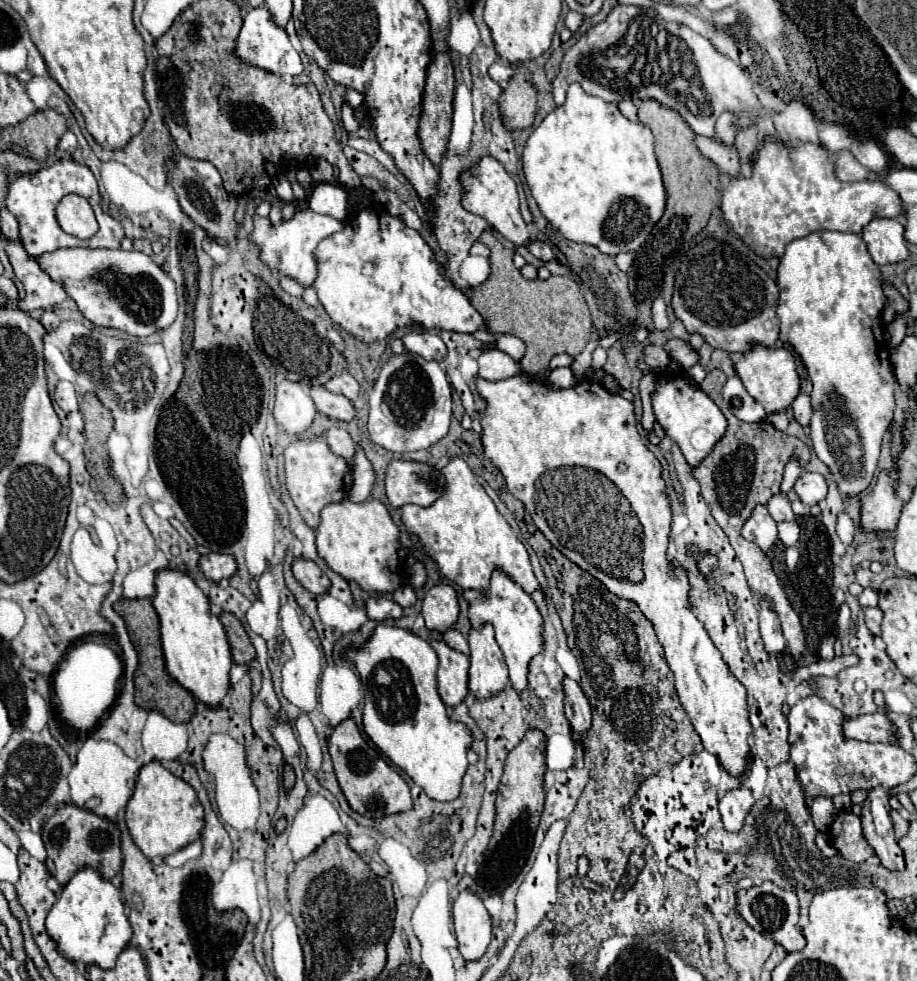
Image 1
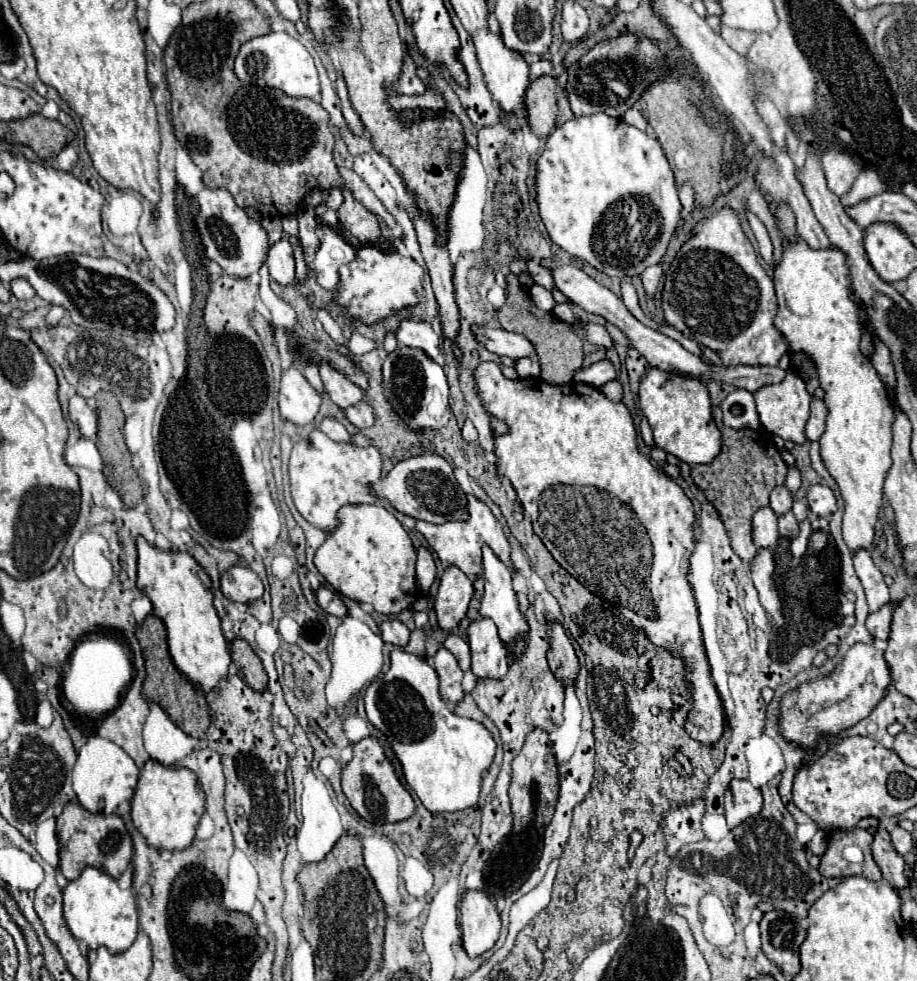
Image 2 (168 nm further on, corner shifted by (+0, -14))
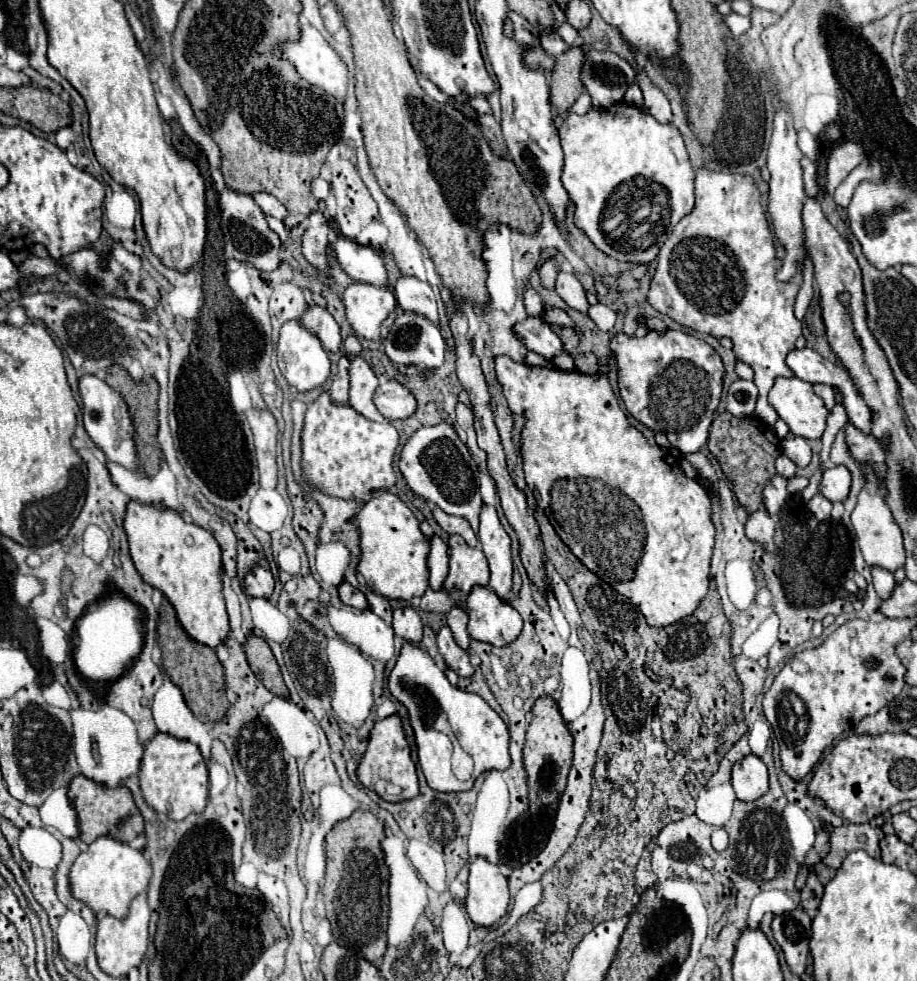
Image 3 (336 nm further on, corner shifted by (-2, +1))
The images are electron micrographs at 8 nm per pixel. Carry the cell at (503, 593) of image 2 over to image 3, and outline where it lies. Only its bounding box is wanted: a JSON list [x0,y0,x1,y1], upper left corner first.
[479,507,511,601]

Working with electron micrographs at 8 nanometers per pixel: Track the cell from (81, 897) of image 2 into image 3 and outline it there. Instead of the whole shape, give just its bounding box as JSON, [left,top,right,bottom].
[69,837,151,919]

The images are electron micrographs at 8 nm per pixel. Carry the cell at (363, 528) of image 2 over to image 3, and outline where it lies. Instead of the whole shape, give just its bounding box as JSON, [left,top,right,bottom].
[353,491,429,601]

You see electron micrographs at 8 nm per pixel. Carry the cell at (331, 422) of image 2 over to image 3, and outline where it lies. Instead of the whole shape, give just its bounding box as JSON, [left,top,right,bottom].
[327,355,349,405]

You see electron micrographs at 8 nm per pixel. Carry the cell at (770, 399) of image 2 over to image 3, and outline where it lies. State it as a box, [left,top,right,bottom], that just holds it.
[769,377,829,439]

